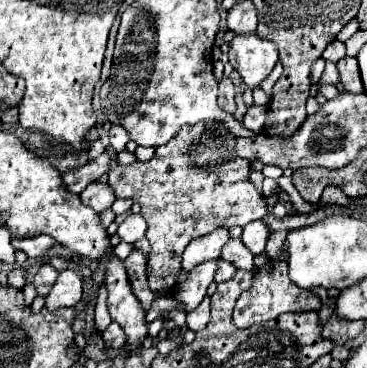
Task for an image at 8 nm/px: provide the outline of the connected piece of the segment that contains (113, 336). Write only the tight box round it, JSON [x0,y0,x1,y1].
[101,322,125,348]

